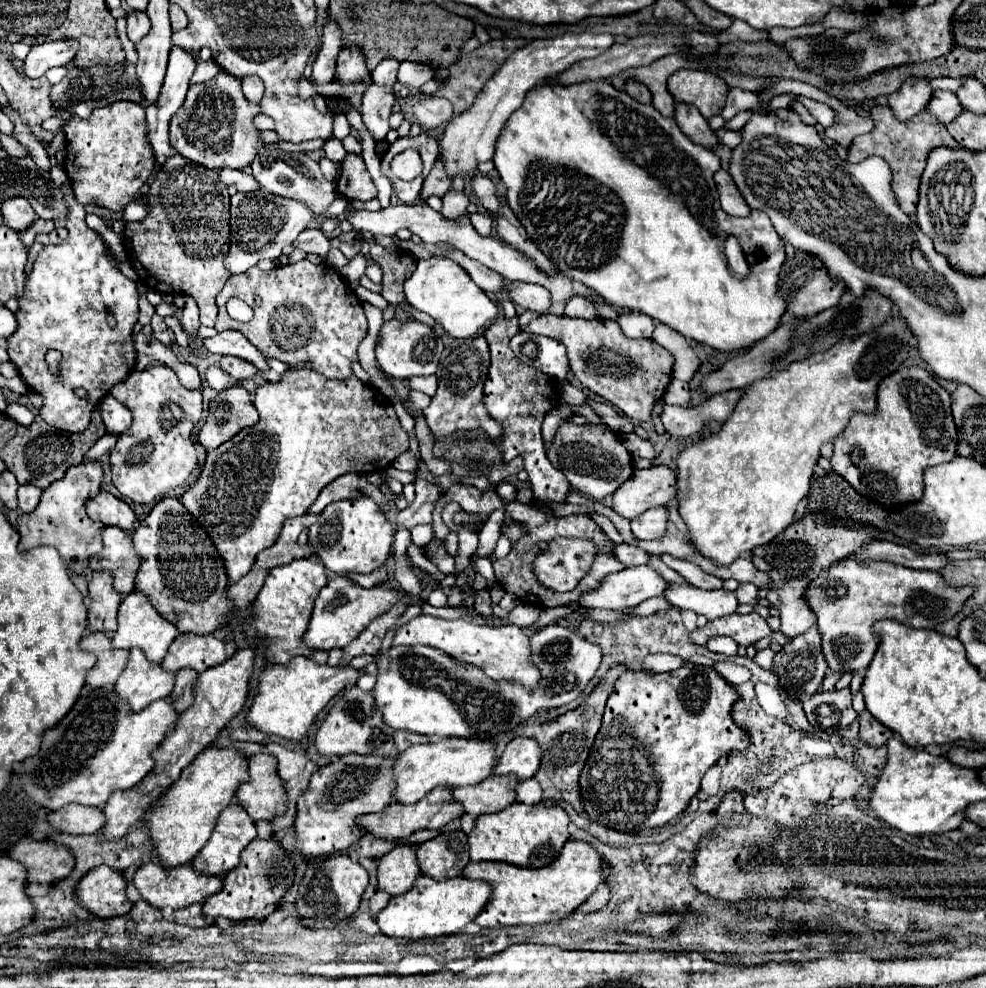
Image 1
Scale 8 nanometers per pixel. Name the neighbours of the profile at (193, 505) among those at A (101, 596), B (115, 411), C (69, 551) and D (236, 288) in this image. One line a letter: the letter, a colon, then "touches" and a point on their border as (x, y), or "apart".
A: apart
B: apart
C: apart
D: touches (319, 371)

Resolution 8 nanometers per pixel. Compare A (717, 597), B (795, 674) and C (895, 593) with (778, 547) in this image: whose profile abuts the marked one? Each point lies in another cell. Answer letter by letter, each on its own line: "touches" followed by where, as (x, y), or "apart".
A: apart
B: touches (803, 632)
C: touches (814, 581)

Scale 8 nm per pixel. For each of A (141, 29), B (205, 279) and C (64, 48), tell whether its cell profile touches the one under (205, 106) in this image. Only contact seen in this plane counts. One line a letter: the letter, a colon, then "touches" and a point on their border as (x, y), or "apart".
A: apart
B: touches (196, 162)
C: apart

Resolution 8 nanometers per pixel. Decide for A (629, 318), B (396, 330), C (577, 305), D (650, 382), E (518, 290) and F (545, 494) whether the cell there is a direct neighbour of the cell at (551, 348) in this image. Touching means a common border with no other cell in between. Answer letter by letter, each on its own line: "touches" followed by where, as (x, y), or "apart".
A: apart
B: apart
C: apart
D: touches (552, 338)
E: apart
F: touches (528, 364)

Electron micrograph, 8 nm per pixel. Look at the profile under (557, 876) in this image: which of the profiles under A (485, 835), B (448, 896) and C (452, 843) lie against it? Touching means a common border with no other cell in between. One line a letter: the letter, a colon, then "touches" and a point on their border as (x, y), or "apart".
A: touches (522, 866)
B: touches (489, 895)
C: touches (463, 868)

